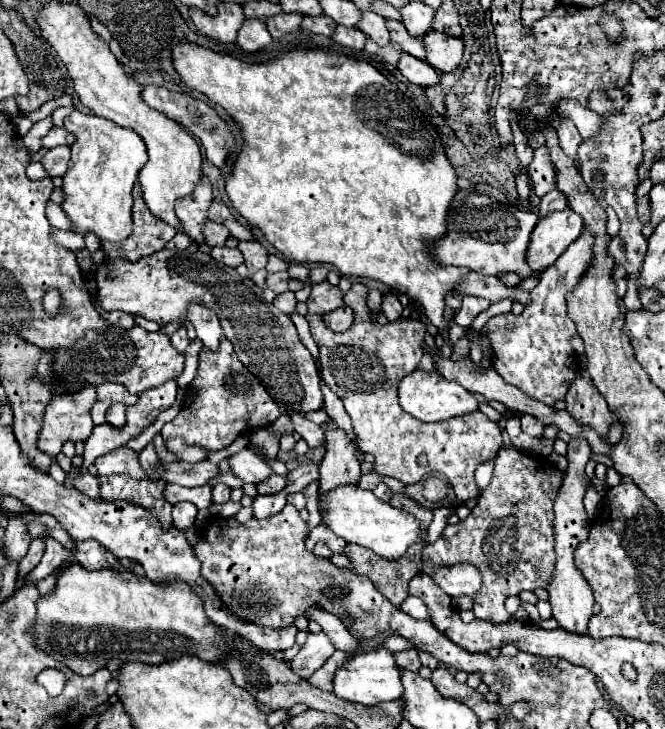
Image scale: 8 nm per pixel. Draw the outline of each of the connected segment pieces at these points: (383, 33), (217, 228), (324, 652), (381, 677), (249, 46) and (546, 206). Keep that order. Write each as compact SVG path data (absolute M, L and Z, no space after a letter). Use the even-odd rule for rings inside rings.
M364 11L362 19L358 21L356 27L360 31L364 31L370 39L374 39L380 47L390 43L390 35L388 35L388 29L386 29L386 19L376 15L376 13L372 13L372 11Z
M206 221L206 227L204 227L204 239L206 239L206 245L210 247L224 247L226 245L226 239L230 237L230 231L222 225L222 223L214 223L214 221Z
M320 631L320 633L308 633L308 641L306 645L300 649L300 653L292 659L290 667L294 669L296 675L300 675L302 679L308 679L316 669L320 669L326 659L334 653L334 645L330 641L330 637Z
M382 647L370 653L362 653L352 657L348 663L344 663L336 675L334 675L334 693L346 701L360 703L360 705L376 705L382 701L394 701L400 699L404 693L402 687L402 669L396 663L394 651Z
M256 19L256 21L244 21L244 25L240 27L238 33L238 47L244 49L246 53L256 53L260 49L264 49L266 45L270 45L274 39L266 29L266 23Z
M552 189L540 201L540 217L544 217L544 213L556 211L556 209L564 209L566 205L568 205L566 195L562 191L558 191L558 189Z

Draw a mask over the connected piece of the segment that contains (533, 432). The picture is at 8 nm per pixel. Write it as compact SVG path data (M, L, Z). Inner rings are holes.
M522 415L522 431L534 438L542 438L544 425L531 415Z

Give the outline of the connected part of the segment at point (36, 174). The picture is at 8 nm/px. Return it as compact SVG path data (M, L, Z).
M40 162L29 164L26 168L26 174L30 180L40 180L48 177L47 171Z

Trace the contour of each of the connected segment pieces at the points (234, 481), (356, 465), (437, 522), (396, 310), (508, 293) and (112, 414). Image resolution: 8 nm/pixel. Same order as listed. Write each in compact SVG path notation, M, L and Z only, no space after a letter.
M228 471L225 474L221 474L214 479L211 479L208 483L210 487L213 487L217 483L224 483L228 485L230 488L241 488L243 486L242 480L236 477L231 471Z
M330 421L326 441L326 455L320 465L320 497L324 499L330 491L342 485L358 485L360 481L360 461L356 459L354 445L336 423Z
M442 505L442 507L434 509L434 519L432 519L430 527L428 527L428 543L436 541L440 537L440 533L448 525L450 513L454 513L454 511L456 511L456 505Z
M388 293L388 295L384 295L384 299L382 299L382 311L384 311L384 315L388 317L388 321L396 321L396 319L400 319L402 317L402 305L400 305L400 301L398 301L398 297L394 295L394 293Z
M468 273L468 277L464 277L464 281L460 281L460 285L456 285L456 289L462 293L468 293L468 295L484 297L492 303L500 301L504 297L510 297L524 305L528 303L528 291L514 291L512 287L502 285L498 277L484 277L482 273Z
M122 403L112 405L112 407L108 409L108 413L106 413L106 421L108 421L110 425L114 425L114 427L124 425L124 421L126 421L126 405L122 405Z

